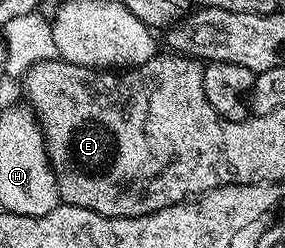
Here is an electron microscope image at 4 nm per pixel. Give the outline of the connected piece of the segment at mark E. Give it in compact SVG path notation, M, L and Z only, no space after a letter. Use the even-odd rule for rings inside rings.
M64 60L34 62L23 78L28 105L43 131L47 150L49 146L48 157L57 158L55 181L60 201L109 218L148 214L203 190L232 186L237 182L239 162L251 160L241 170L255 172L269 152L263 144L243 138L247 128L239 128L239 120L220 118L207 98L197 104L143 100L143 108L137 110L103 110L91 106L90 67ZM109 130L115 132L115 144L109 144Z

